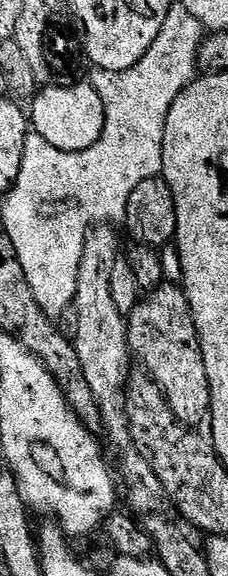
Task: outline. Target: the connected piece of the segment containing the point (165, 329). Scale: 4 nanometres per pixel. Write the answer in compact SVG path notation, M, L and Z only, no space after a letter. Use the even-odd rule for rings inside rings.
M171 283L161 284L150 291L127 317L128 343L132 358L145 367L146 374L160 387L170 410L178 421L188 427L199 427L210 416L210 383L207 381L206 363L203 361L201 342L198 340L197 327L190 311L189 299L180 286Z

